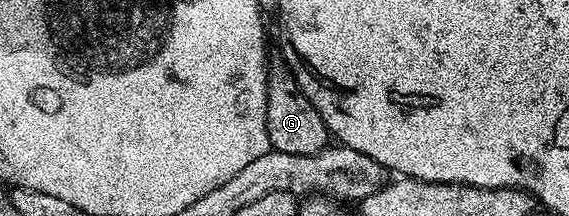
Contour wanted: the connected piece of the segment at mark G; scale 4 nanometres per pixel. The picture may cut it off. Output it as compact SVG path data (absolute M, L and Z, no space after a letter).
M279 51L272 52L267 58L265 127L269 131L271 148L285 151L285 155L313 155L320 153L329 144L325 119L321 119L321 115L317 115L317 107L305 99L293 71Z

